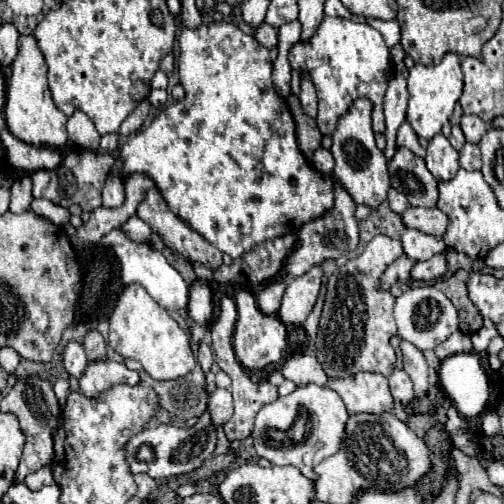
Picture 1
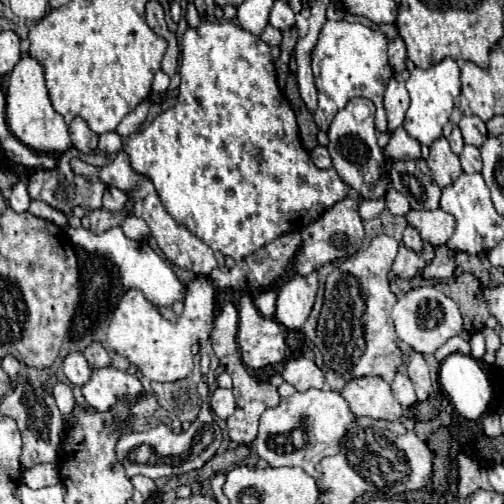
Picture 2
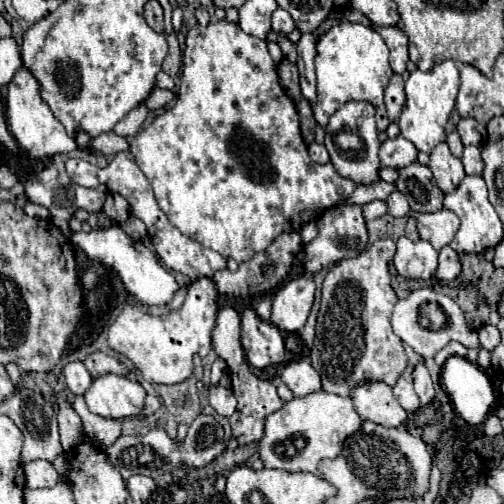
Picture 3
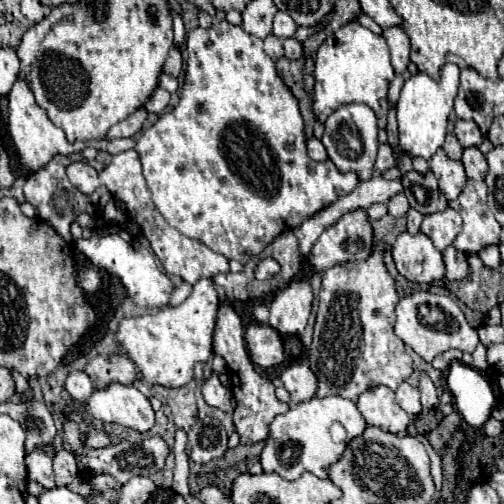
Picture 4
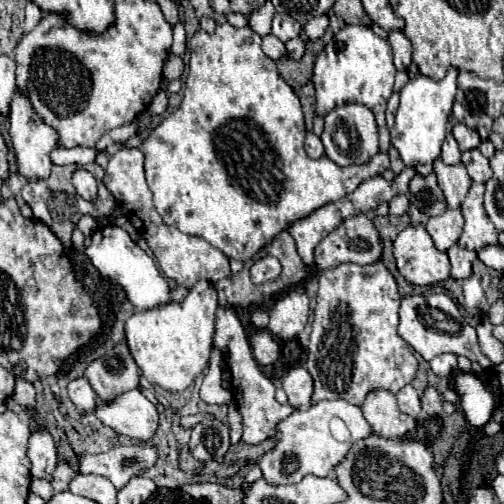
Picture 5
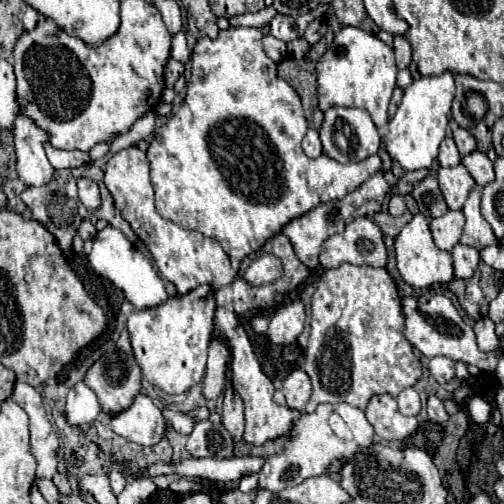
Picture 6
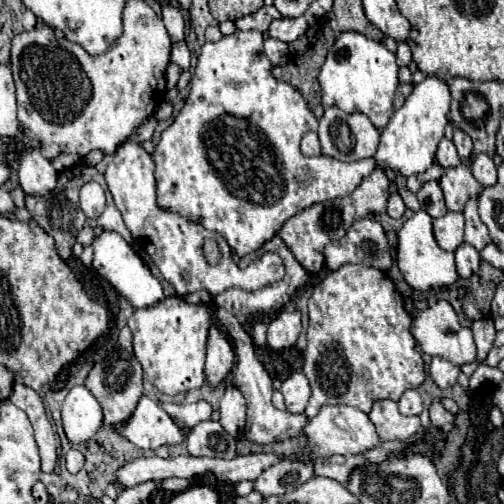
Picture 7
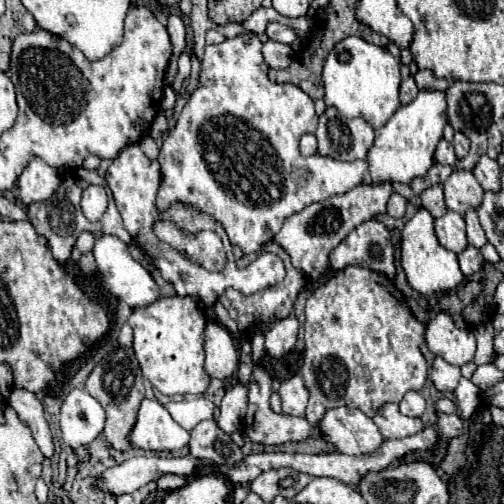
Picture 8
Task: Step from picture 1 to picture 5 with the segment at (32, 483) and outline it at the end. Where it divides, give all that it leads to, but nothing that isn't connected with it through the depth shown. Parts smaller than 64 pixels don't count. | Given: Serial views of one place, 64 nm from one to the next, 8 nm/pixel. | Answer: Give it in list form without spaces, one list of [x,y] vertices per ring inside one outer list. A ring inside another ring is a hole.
[[[44,428],[40,432],[32,432],[30,446],[28,446],[28,458],[32,462],[30,474],[32,478],[42,478],[52,482],[52,474],[56,468],[56,446],[50,432]]]

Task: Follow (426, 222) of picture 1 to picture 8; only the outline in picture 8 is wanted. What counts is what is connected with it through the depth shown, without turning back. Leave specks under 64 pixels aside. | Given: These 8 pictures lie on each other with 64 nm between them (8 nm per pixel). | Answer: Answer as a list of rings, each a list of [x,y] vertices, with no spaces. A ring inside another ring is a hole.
[[[446,212],[444,216],[434,220],[436,228],[436,238],[438,242],[452,252],[462,252],[466,248],[466,228],[464,228],[464,218],[458,212]]]

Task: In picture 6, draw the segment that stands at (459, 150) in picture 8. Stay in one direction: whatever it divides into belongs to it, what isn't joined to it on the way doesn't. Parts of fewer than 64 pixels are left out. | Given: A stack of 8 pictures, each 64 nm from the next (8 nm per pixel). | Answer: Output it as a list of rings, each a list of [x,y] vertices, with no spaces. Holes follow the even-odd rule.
[[[452,122],[452,134],[454,134],[456,146],[458,146],[458,150],[460,150],[462,156],[466,156],[468,152],[476,150],[476,138],[466,128],[462,128],[462,126],[458,126],[458,124]]]

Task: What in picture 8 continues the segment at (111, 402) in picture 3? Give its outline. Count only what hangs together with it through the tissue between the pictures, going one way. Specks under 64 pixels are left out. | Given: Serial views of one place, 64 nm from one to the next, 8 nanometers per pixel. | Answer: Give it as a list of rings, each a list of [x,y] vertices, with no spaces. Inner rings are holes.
[[[144,398],[136,416],[136,424],[128,440],[142,450],[180,450],[188,444],[190,434],[172,420],[168,410],[158,400]]]

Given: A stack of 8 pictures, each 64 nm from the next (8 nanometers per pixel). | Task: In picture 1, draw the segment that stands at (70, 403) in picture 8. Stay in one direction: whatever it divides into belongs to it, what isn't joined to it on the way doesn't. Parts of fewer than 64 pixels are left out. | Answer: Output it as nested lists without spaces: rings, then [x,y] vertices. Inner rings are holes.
[[[70,340],[64,348],[64,366],[66,366],[66,372],[80,378],[80,372],[84,372],[84,364],[88,364],[88,358],[86,358],[86,352],[84,352],[84,346],[76,340]]]

